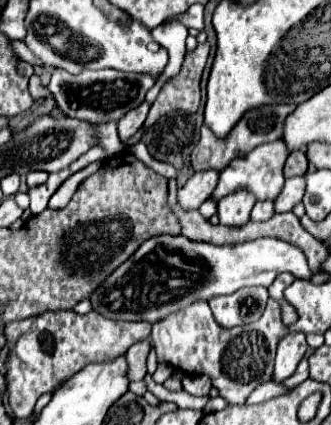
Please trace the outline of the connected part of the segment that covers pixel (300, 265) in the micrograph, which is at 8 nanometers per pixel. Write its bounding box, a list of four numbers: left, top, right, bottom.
[91,233,311,323]

